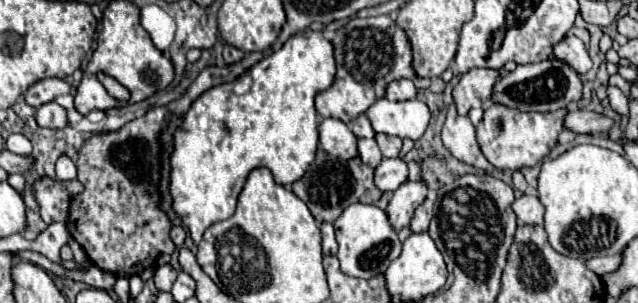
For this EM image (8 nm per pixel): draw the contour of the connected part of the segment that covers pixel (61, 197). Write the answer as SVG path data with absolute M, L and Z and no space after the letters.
M39 177L31 185L33 197L39 203L40 215L48 225L54 222L67 222L69 201L83 191L83 185L73 181L57 181L51 177Z

